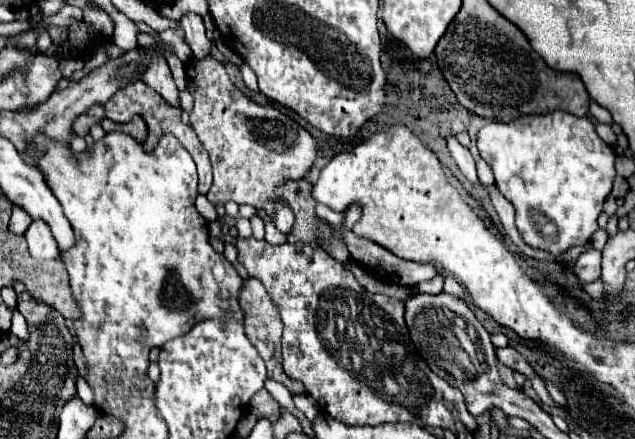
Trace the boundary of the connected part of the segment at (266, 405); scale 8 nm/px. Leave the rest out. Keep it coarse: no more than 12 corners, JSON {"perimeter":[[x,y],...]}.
{"perimeter":[[266,388],[250,400],[250,412],[256,418],[276,422],[280,404]]}

